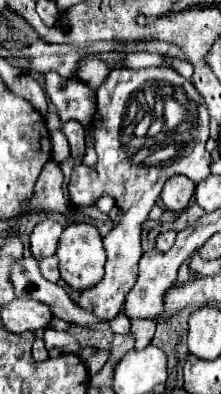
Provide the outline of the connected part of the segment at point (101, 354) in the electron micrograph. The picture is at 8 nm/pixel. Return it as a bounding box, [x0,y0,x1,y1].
[87,348,107,374]

